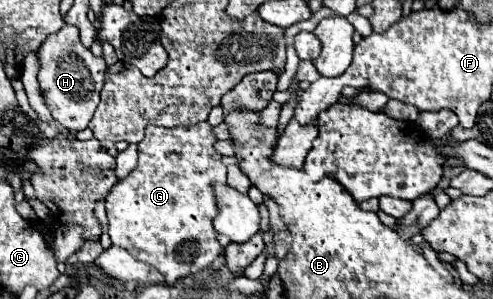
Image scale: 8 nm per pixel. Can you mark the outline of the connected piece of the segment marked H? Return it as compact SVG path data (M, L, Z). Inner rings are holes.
M64 24L56 34L50 34L44 40L44 46L40 46L38 50L38 58L40 58L38 82L40 82L40 90L44 92L46 106L64 128L74 132L84 130L88 126L98 106L100 88L106 72L104 58L92 56L92 52L82 46L78 32L80 30L76 30L76 26Z

